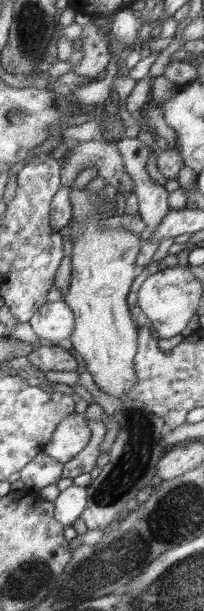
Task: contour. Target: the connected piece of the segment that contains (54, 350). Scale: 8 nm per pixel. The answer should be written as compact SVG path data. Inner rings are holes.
M45 345L33 348L26 356L34 370L47 372L48 370L61 370L61 372L73 372L77 370L75 354L58 345Z

